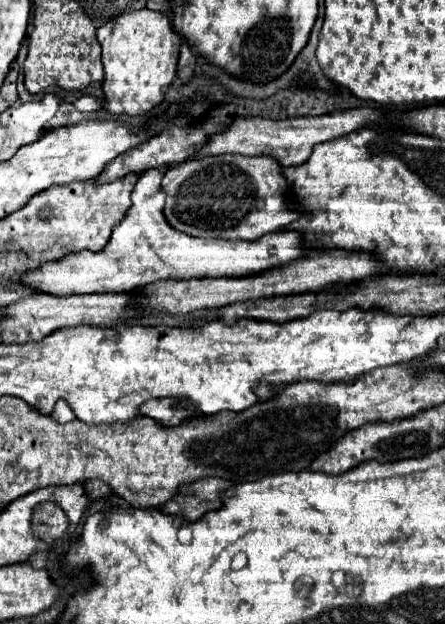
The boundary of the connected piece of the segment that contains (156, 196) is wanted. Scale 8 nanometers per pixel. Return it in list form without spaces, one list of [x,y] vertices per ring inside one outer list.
[[[157,168],[145,170],[133,192],[133,206],[125,218],[115,224],[109,244],[101,252],[81,250],[61,260],[47,262],[35,272],[23,276],[27,286],[49,294],[95,294],[95,292],[135,292],[159,280],[201,280],[201,278],[247,278],[259,272],[289,264],[303,258],[309,248],[297,230],[281,230],[267,234],[261,240],[205,240],[177,232],[163,214],[165,192],[161,192],[163,172]]]

